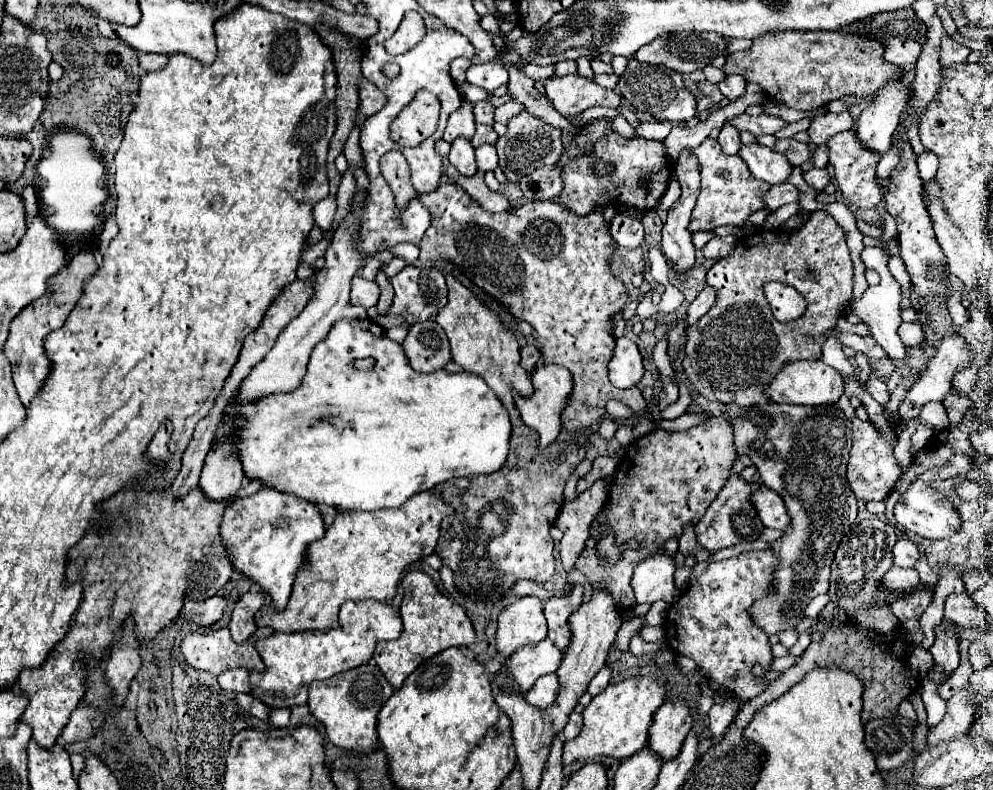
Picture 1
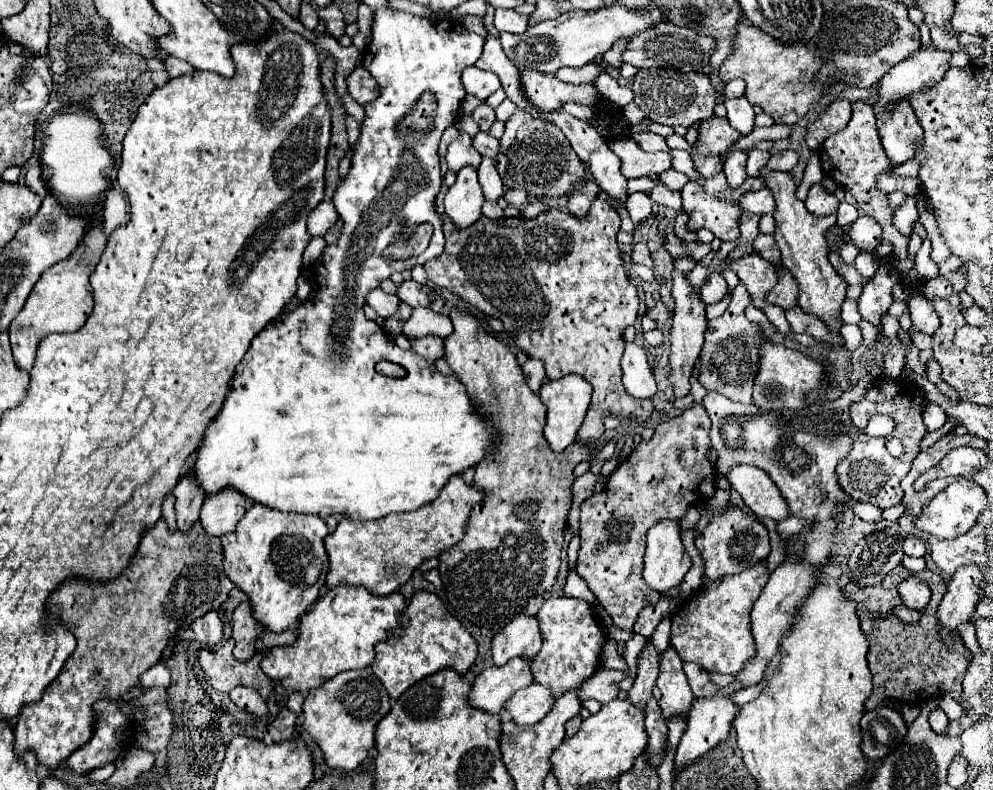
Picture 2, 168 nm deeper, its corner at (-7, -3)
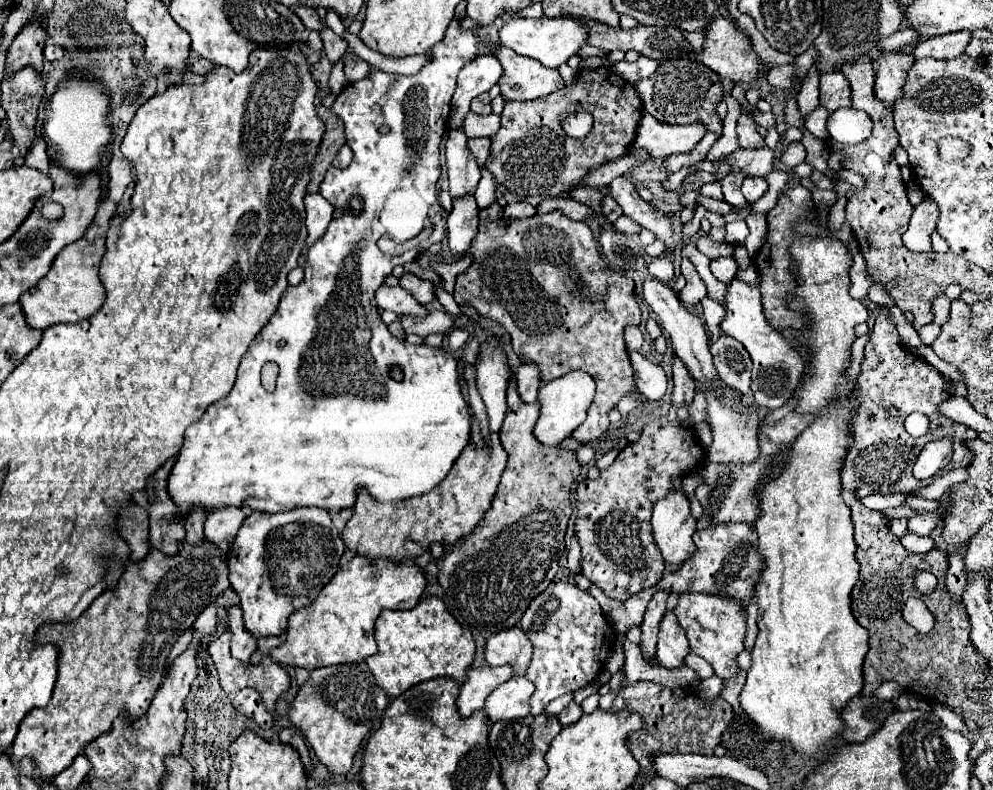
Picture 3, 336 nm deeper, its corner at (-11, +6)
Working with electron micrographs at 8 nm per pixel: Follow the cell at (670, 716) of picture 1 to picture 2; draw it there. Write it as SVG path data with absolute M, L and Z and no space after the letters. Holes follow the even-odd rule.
M669 646L659 658L657 688L663 692L663 700L659 704L665 718L677 712L679 714L689 712L689 706L695 696L687 684L687 676L683 672L683 660L679 658L677 650L673 650L673 646Z

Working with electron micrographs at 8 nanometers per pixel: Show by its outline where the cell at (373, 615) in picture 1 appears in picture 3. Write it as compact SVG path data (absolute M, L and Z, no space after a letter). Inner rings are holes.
M365 557L347 561L333 579L321 589L317 599L289 617L287 639L281 647L271 649L269 657L279 665L303 667L313 671L317 667L355 663L375 653L375 619L383 609L415 607L425 589L425 575L415 565L393 565L391 561L377 561L371 565Z

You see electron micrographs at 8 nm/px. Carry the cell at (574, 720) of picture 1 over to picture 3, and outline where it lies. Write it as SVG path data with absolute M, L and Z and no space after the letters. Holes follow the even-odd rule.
M571 701L557 717L559 717L559 721L561 721L561 725L563 727L567 727L567 725L573 725L573 723L577 723L577 719L583 715L583 709L581 709L581 705L577 705L575 701Z

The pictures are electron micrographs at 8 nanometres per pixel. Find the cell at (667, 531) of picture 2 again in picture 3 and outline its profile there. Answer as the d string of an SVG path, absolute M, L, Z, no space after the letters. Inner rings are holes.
M683 491L669 493L669 497L653 505L651 525L655 543L667 565L681 565L693 555L695 543L691 535L697 523Z

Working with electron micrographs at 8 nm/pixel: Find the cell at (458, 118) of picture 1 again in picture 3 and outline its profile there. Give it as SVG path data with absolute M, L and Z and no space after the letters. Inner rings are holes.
M461 129L449 131L447 143L445 143L445 157L447 157L451 197L473 193L477 189L481 175L479 175L477 159L467 147L467 135Z

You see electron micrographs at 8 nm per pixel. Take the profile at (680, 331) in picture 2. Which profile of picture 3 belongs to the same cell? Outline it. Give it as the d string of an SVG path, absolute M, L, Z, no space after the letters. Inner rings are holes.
M673 355L673 383L675 383L673 405L677 405L677 407L691 405L697 385L695 385L695 379L691 377L687 365L677 355Z

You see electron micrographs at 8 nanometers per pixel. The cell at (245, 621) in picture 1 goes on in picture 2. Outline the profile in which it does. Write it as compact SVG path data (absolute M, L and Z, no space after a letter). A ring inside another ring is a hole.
M241 602L233 612L233 640L235 640L233 658L241 660L241 662L253 658L255 640L261 634L263 634L263 626L259 626L259 622L255 622L253 612L251 612L251 604Z

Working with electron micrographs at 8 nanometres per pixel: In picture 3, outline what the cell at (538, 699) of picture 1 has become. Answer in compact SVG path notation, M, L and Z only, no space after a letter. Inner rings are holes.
M511 677L507 683L499 685L485 703L485 713L491 723L501 719L519 719L531 711L531 695L535 685L527 677Z

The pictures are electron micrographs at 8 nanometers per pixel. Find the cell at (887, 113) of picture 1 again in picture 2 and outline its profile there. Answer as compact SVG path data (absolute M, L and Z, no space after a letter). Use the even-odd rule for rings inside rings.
M935 46L921 48L917 54L905 58L883 76L879 88L879 108L889 108L893 102L901 98L909 98L909 94L919 90L929 90L929 86L937 84L947 68L949 68L951 52L937 50Z

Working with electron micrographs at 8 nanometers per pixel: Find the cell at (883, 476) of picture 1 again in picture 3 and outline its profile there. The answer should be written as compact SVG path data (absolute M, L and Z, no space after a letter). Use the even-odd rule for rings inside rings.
M869 297L861 301L869 311L873 311L875 327L871 331L871 339L865 345L865 359L861 363L861 375L857 379L859 383L859 395L857 395L857 409L853 411L851 419L851 447L845 455L843 469L841 469L841 483L845 489L851 489L857 497L865 495L891 495L891 493L913 493L919 487L925 487L925 480L917 481L911 475L911 467L923 449L925 443L939 439L939 437L951 437L953 439L953 456L944 473L949 470L969 465L973 461L973 451L967 447L967 441L975 439L977 433L971 427L959 425L943 415L937 413L937 405L949 397L945 391L945 377L939 375L927 361L923 361L917 355L911 355L905 351L899 333L889 319L889 309L871 301ZM895 405L899 409L897 419L885 419L885 407ZM919 411L929 415L929 431L925 437L911 437L903 421L909 413Z

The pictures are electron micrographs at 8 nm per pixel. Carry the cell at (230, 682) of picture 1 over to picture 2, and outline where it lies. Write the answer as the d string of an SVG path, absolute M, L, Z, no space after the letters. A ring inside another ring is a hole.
M237 686L233 692L229 692L229 698L241 708L251 712L257 718L265 718L267 716L267 704L265 700L253 690L253 688L245 688L245 686Z

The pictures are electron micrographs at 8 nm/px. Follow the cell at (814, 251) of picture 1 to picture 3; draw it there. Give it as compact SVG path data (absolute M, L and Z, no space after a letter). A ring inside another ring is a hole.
M729 335L719 337L711 345L711 355L721 381L741 395L749 393L751 385L751 357L747 349Z

